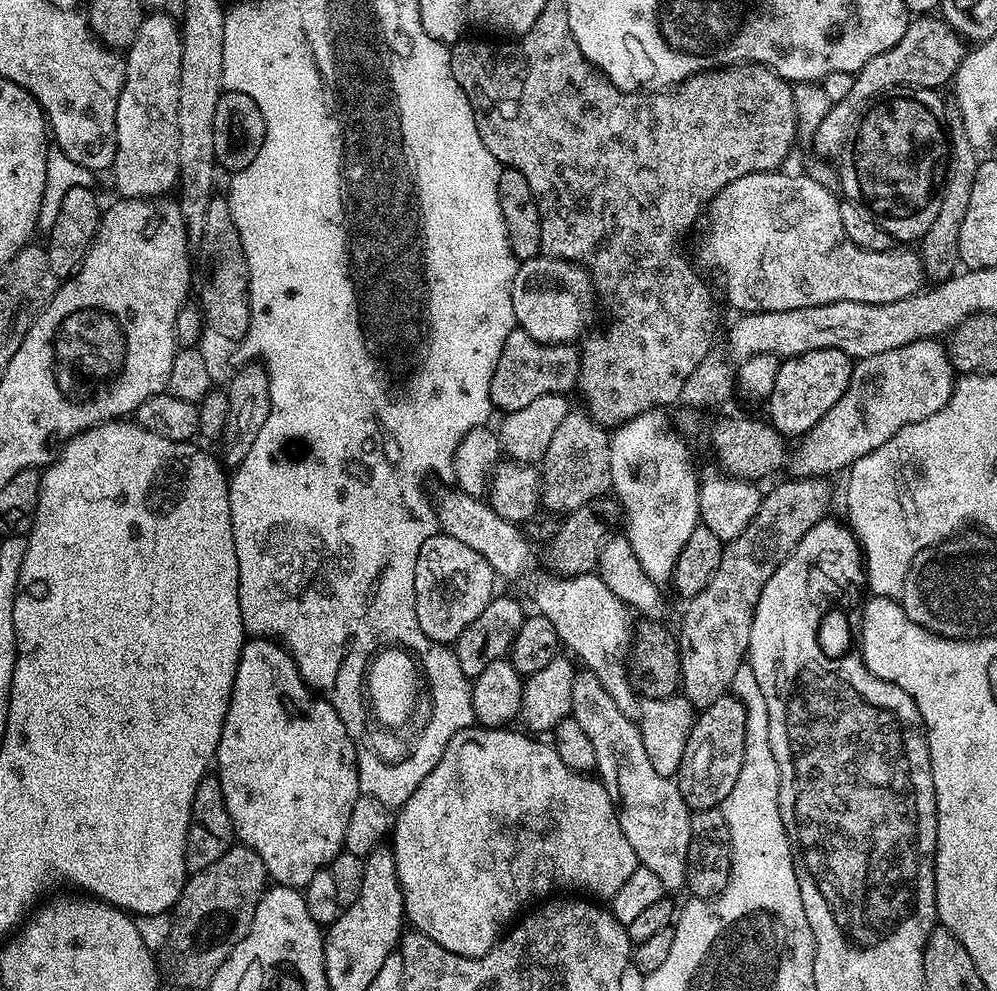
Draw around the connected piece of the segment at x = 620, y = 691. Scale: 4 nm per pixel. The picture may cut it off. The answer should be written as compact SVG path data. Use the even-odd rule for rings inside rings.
M584 572L581 576L552 574L549 577L536 588L535 611L550 618L561 645L569 648L567 651L587 671L595 674L606 694L614 698L618 710L635 717L638 712L638 693L630 679L629 664L630 649L634 643L633 613L627 604L614 596L613 590L606 586L600 575Z

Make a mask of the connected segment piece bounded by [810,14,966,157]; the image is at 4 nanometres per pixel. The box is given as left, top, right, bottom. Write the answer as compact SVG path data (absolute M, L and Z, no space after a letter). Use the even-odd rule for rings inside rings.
M932 14L913 19L906 34L902 34L902 42L898 42L878 58L870 58L870 62L866 62L866 66L862 66L860 71L853 75L850 94L846 94L842 102L831 105L821 125L811 136L810 144L813 144L822 156L839 157L845 151L850 129L869 101L885 90L896 90L901 86L943 89L943 84L947 80L949 83L955 77L958 66L964 60L965 51L965 41L944 19Z

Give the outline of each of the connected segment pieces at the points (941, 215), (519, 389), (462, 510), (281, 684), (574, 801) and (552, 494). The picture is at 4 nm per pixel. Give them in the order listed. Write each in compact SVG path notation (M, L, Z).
M952 110L947 113L946 128L950 133L950 151L944 182L939 189L938 215L934 217L934 222L930 222L926 234L918 241L920 258L924 261L924 275L932 282L949 280L958 271L958 230L962 226L962 218L966 216L966 206L970 206L970 190L974 190L974 174L978 174L981 162L978 149L970 142L970 138L966 138L959 111Z
M519 326L512 329L502 346L502 358L498 358L498 366L494 370L494 378L490 382L490 398L493 409L507 414L514 410L522 410L522 406L530 406L534 398L542 398L546 394L568 394L577 387L576 379L580 373L580 350L575 343L543 344L524 332Z
M459 490L451 491L442 493L440 501L437 499L434 504L439 531L450 538L458 538L458 542L466 542L470 550L478 550L478 554L490 562L497 577L516 580L526 575L536 556L532 553L534 544L525 533L517 525L506 522L506 518L498 518L483 499Z
M249 639L240 652L240 661L235 670L236 677L232 687L230 706L226 710L226 722L222 726L222 738L218 742L218 750L214 757L214 768L222 786L226 810L232 819L232 831L235 839L243 847L253 848L258 854L258 858L262 858L269 877L277 885L303 890L307 888L310 878L314 878L314 874L325 871L332 861L345 851L346 822L350 822L350 810L354 810L354 802L361 796L360 765L356 759L356 747L346 730L346 726L342 726L342 718L338 718L334 706L330 706L330 702L324 700L303 680L294 658L283 644L275 639Z
M473 726L454 734L454 738L450 738L450 746L446 746L446 754L442 754L442 758L438 758L438 766L434 766L434 770L430 770L430 774L426 774L426 778L422 778L418 790L414 790L414 794L410 794L410 798L406 798L404 805L395 813L394 823L390 829L390 851L396 863L396 873L404 899L404 914L407 923L415 931L426 934L426 938L438 942L438 946L459 956L489 955L501 943L500 935L503 934L504 927L506 927L506 932L509 925L525 911L523 908L531 900L536 900L539 896L549 895L548 897L551 897L556 893L583 894L588 898L600 898L596 896L610 898L621 888L622 882L626 882L626 878L630 878L630 874L634 874L634 870L638 866L634 850L630 846L630 842L626 842L626 834L622 834L613 793L595 775L575 772L570 766L566 766L566 762L562 762L562 758L558 758L555 747L551 743L543 744L540 741L543 739L524 730L512 731L511 727L482 728Z
M569 410L566 418L558 422L542 461L540 498L543 507L555 514L567 514L592 500L607 497L612 487L609 429L596 423L587 411L579 411Z

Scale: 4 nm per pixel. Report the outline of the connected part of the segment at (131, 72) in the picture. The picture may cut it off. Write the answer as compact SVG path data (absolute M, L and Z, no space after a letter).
M167 12L145 15L131 48L127 49L124 65L126 80L116 107L116 157L111 175L116 175L116 188L121 197L130 200L164 198L177 187L179 181L179 71L182 70L183 38L181 25Z

